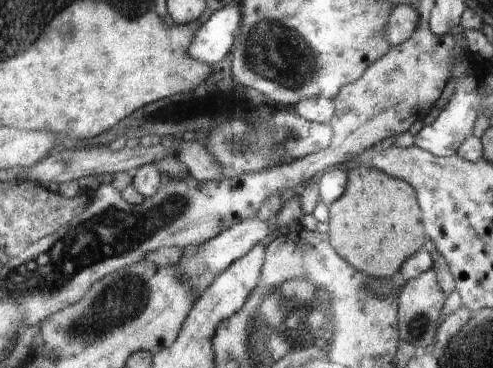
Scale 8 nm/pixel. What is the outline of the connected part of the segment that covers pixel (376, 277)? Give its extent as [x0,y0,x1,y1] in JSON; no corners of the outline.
[328,163,424,282]

